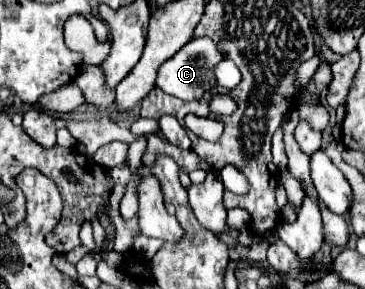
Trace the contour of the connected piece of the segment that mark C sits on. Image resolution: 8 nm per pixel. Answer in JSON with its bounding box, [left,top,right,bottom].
[156,37,222,101]

